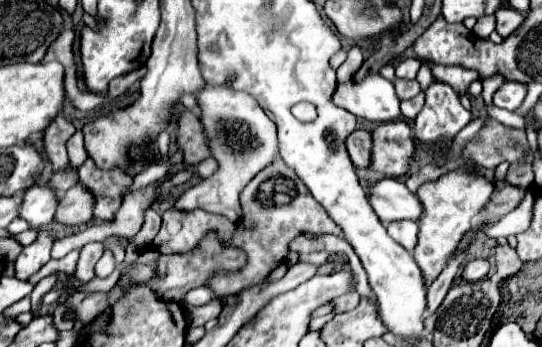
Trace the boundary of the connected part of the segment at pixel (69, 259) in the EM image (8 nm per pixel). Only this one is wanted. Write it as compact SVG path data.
M78 249L76 251L72 251L72 253L68 253L64 259L60 259L60 261L50 261L46 267L42 267L40 269L40 273L38 275L34 275L30 281L36 285L42 277L46 277L46 275L50 275L50 273L60 273L60 275L72 275L74 271L76 271L76 263L78 263Z

